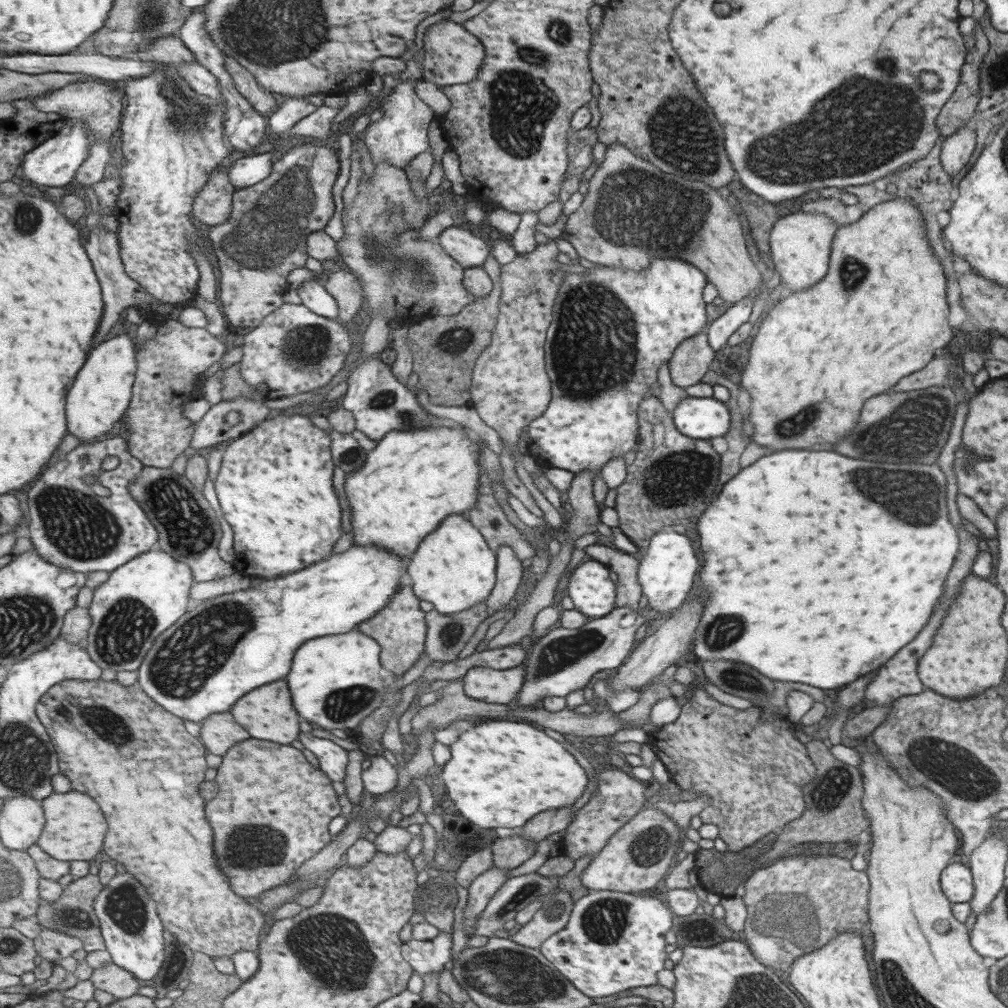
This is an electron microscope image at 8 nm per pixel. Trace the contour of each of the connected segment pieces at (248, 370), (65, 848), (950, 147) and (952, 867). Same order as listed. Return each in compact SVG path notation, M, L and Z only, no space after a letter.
M302 303L284 304L244 337L242 347L243 357L240 360L242 375L248 383L258 386L265 399L273 399L313 392L331 384L335 376L349 363L347 352L351 350L351 340L347 328L341 326L339 322L317 314Z
M77 790L69 794L53 793L42 800L42 805L46 810L46 829L38 840L41 848L62 861L97 861L109 830L101 806L91 796Z
M967 122L965 128L951 136L944 137L939 153L939 162L943 172L952 177L968 163L975 148L975 123Z
M951 863L942 870L941 889L952 904L967 903L971 898L971 892L974 892L971 873L969 868L965 868L961 863Z

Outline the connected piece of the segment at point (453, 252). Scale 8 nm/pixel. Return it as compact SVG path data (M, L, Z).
M451 226L445 228L436 238L442 249L463 268L479 267L487 258L487 244L475 238L467 229Z

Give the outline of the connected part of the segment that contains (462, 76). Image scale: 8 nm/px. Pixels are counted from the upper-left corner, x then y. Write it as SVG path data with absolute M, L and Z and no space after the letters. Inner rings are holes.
M442 19L428 26L422 38L422 80L440 87L473 81L485 58L485 47L461 24Z

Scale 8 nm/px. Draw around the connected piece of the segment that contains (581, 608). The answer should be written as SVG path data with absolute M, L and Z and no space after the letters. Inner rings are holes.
M592 559L574 566L567 580L566 591L574 608L586 617L601 618L613 610L615 588L613 588L613 582L609 580L609 570L596 560Z

